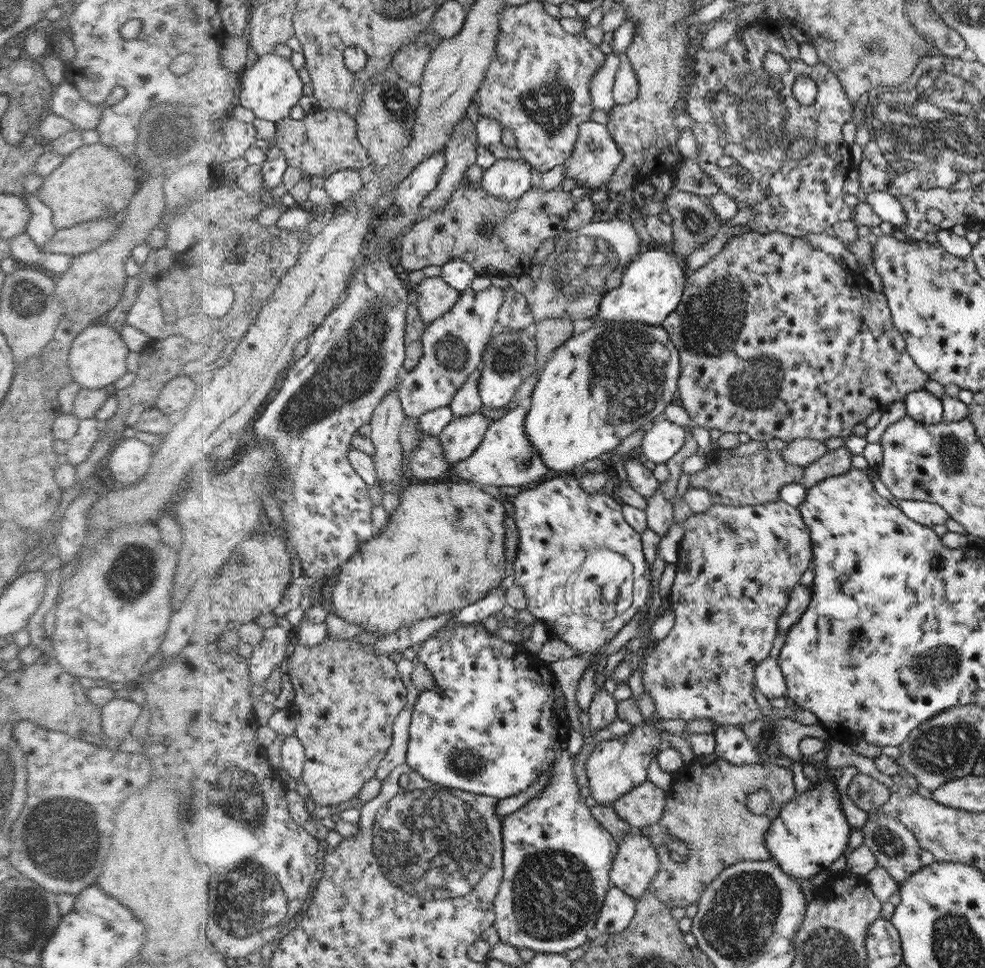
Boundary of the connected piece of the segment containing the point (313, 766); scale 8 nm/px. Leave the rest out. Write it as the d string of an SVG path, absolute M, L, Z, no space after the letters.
M328 636L322 645L316 647L308 647L296 640L293 649L289 660L300 706L295 716L297 735L307 752L303 783L312 790L311 796L326 806L354 800L368 781L377 777L377 770L395 741L396 718L401 716L408 704L408 688L398 672L398 662L390 655L382 655L376 644L364 646L356 639L338 640Z

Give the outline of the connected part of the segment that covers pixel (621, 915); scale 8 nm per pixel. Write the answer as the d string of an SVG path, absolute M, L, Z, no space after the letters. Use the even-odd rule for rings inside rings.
M609 888L605 896L605 906L601 908L596 931L599 934L622 932L635 916L635 899L619 888Z

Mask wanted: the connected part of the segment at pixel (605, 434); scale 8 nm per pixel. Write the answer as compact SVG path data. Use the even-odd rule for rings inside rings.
M594 319L592 327L575 334L555 350L555 355L544 365L527 401L529 412L525 418L525 432L532 447L539 452L542 462L562 474L572 474L584 462L603 458L620 442L652 418L656 418L668 402L672 402L678 390L679 349L669 332L661 325L650 326L640 322L599 322Z

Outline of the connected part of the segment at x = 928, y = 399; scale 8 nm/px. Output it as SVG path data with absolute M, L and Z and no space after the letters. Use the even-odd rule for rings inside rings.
M924 389L912 391L906 395L904 401L907 414L914 420L922 421L924 424L942 422L943 404L940 398Z

